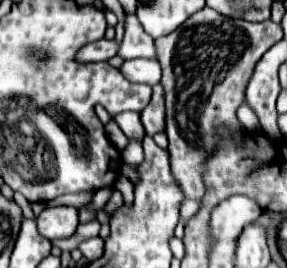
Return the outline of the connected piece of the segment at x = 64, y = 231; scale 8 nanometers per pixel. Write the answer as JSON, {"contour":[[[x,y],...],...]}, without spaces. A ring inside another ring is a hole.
{"contour":[[[47,207],[37,217],[37,227],[43,237],[49,241],[53,239],[67,239],[75,233],[79,225],[79,209],[77,207]]]}

